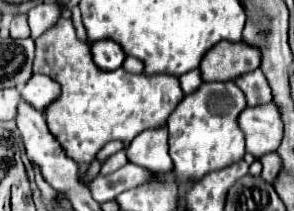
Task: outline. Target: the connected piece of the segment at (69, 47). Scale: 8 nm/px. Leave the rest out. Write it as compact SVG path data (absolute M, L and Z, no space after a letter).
M60 19L56 27L46 31L40 39L36 39L36 59L34 59L34 73L46 73L54 81L62 85L62 95L46 109L46 121L52 131L52 135L60 141L62 149L68 157L72 157L78 163L92 163L94 155L108 143L108 141L122 141L124 147L132 143L132 139L146 131L146 129L158 129L166 125L166 119L174 111L174 107L184 99L184 93L180 89L180 83L176 77L170 75L132 75L124 71L122 67L116 71L102 71L94 65L90 45L82 43L72 27L70 19Z

